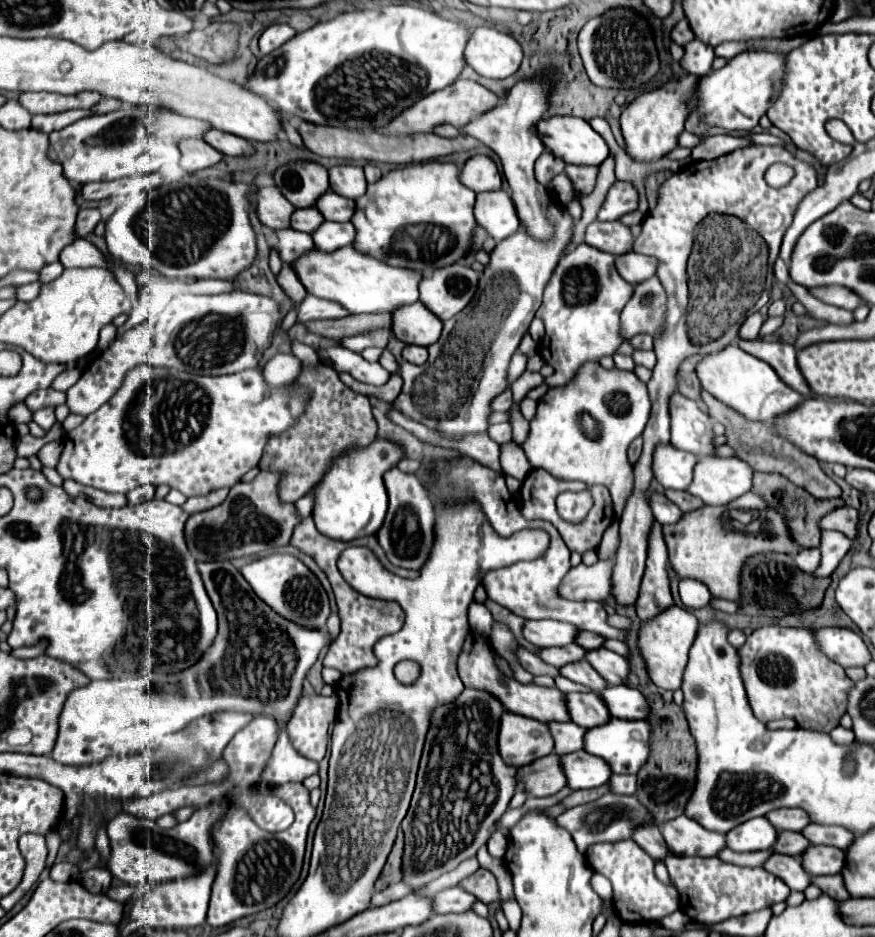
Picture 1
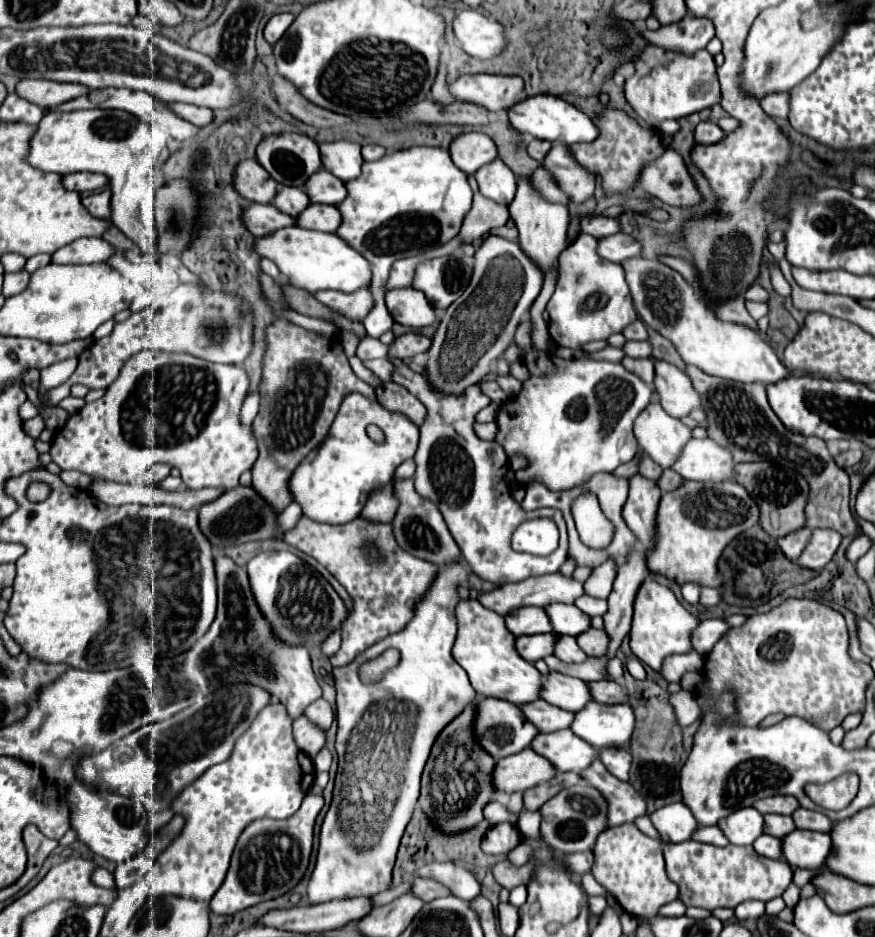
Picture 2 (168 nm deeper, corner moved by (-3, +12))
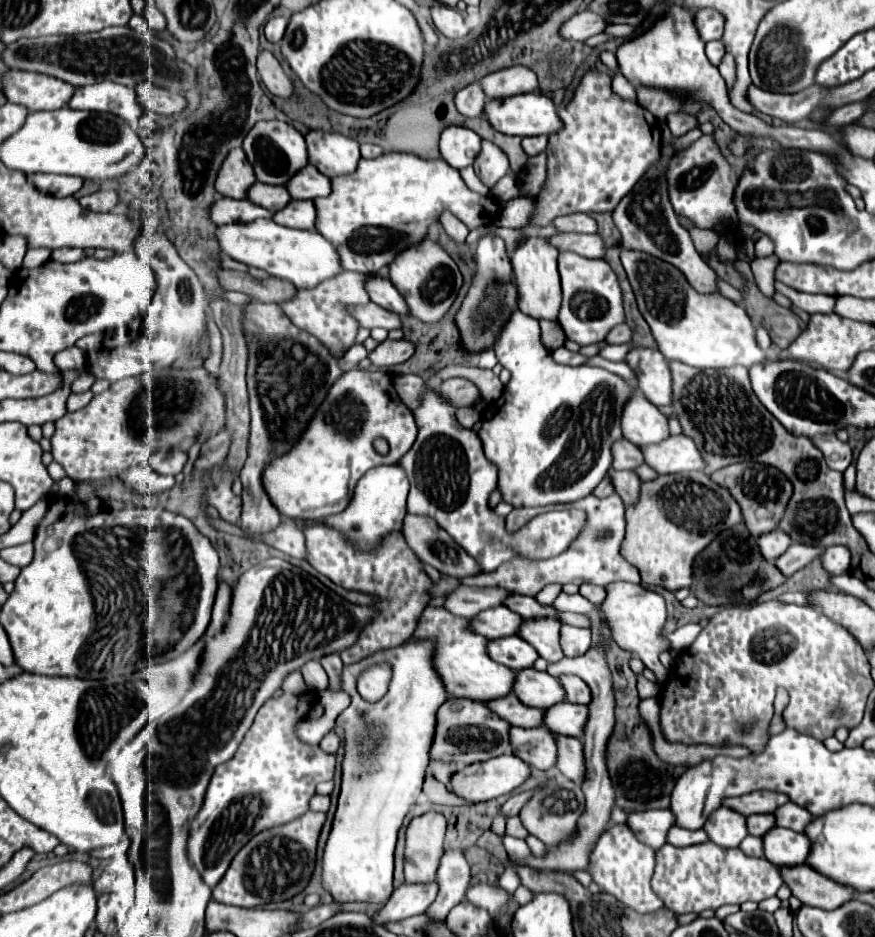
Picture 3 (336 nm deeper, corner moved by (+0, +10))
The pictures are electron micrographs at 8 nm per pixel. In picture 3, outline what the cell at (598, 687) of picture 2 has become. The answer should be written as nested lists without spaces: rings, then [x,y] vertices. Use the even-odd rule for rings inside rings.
[[[562,676],[558,678],[562,682],[562,688],[566,692],[566,700],[574,704],[588,704],[590,698],[590,688],[586,682],[582,682],[578,676]]]

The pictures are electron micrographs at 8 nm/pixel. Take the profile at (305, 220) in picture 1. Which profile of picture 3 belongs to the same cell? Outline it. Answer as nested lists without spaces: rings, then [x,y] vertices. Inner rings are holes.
[[[254,182],[248,188],[246,198],[270,212],[278,212],[282,206],[286,206],[286,202],[290,202],[290,194],[284,186],[266,186],[262,182]]]

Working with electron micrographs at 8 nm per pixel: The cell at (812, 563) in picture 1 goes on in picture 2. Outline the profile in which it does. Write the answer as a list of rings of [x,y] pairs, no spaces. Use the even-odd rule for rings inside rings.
[[[801,528],[797,532],[791,532],[785,538],[779,538],[777,544],[781,546],[781,550],[785,552],[785,556],[789,556],[791,560],[797,560],[801,556],[801,552],[805,550],[807,542],[811,538],[811,528]]]

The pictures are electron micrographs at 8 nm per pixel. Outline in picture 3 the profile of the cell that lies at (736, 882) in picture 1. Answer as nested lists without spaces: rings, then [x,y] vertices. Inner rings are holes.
[[[702,842],[686,848],[664,844],[656,850],[652,890],[674,914],[700,914],[708,908],[718,910],[724,904],[742,904],[748,900],[762,902],[770,896],[776,896],[780,886],[782,876],[778,866],[774,866],[766,858],[750,858],[742,854],[740,848],[726,850],[712,842]]]

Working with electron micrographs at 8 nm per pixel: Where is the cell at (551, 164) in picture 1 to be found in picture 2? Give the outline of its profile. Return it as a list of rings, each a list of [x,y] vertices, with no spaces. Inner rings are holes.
[[[531,140],[529,144],[527,144],[527,154],[531,156],[531,158],[535,158],[537,162],[543,162],[545,160],[545,156],[549,154],[549,150],[551,150],[551,142],[543,142],[543,140]]]

